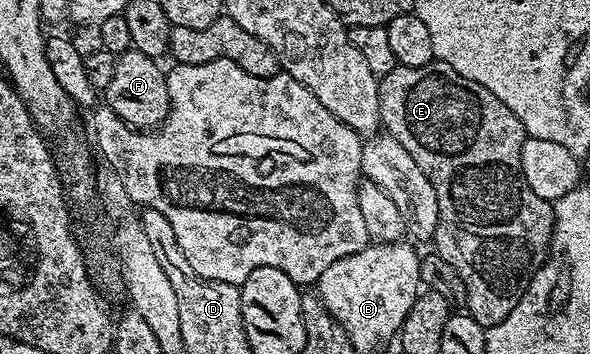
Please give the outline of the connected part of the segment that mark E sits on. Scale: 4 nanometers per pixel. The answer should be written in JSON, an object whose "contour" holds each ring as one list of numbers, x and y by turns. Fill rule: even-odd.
{"contour":[[438,61,420,67,397,65,389,74,382,76,379,79,379,117,386,134,394,135,397,141,401,141,401,145,405,145,409,157,413,157,413,161,417,161,421,173,425,173,425,177,429,177,429,181,433,185,433,193,437,193,439,224,435,227,433,236,434,250,445,261,449,261,449,265,453,265,453,269,457,269,461,281,465,281,466,314,471,315,473,321,477,321,485,329,505,321,505,317,509,317,509,313,513,313,517,301,521,301,529,281,535,276,535,270,543,266,551,246,551,230,555,228,555,213,552,204,548,200,537,197,537,193,533,193,533,189,529,189,529,185,519,174,519,154,525,138,521,121,504,103,497,101,497,97,493,97,493,93,489,93,489,89,477,85,477,81,469,81,465,77,461,77,461,73,457,73,457,69,449,69,449,65]]}

